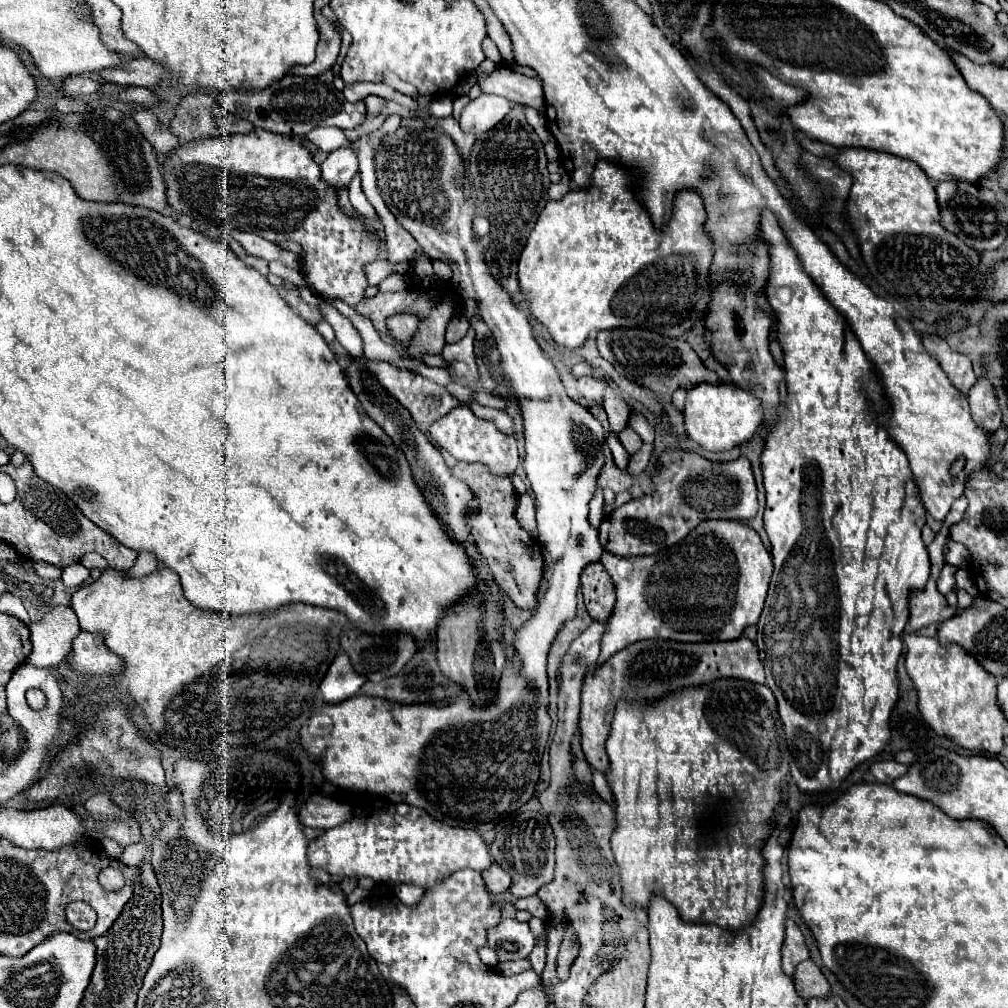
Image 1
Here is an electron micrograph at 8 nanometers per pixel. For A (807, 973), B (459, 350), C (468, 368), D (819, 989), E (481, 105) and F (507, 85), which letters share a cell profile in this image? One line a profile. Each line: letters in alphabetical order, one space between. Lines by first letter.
A D
B C
E
F

